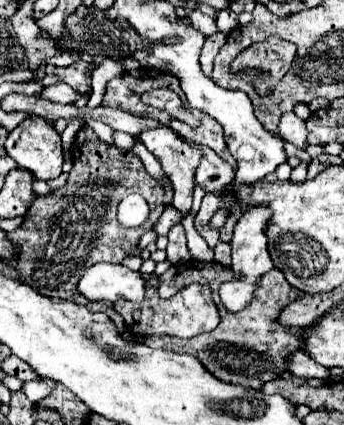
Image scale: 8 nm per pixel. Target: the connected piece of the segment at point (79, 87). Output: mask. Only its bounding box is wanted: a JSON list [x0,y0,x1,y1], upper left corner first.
[45,61,95,93]

